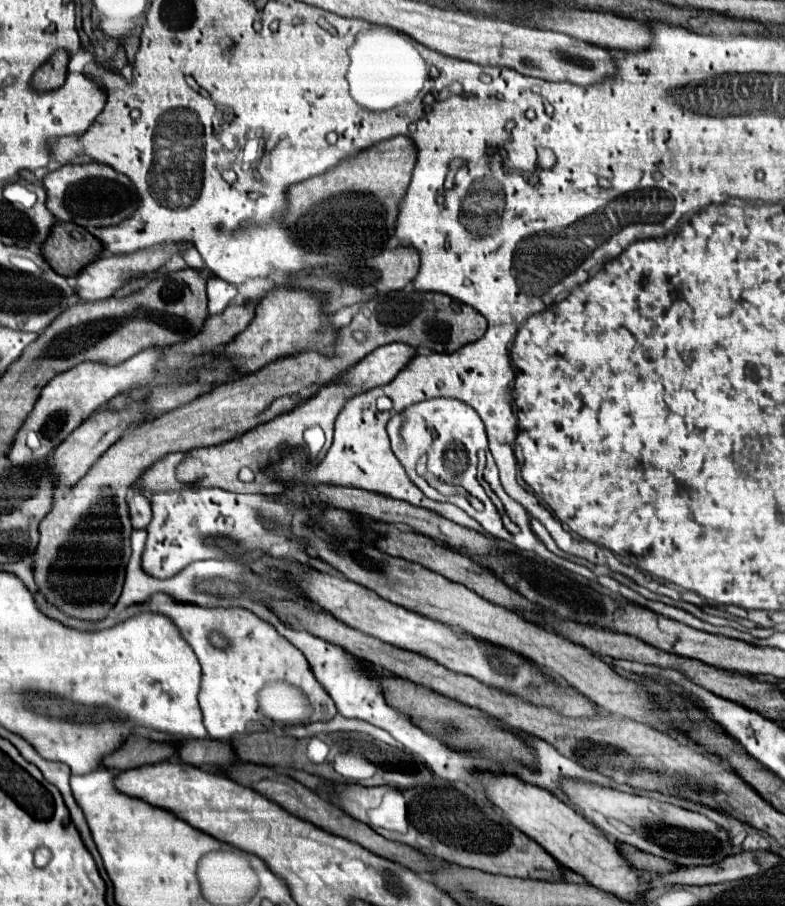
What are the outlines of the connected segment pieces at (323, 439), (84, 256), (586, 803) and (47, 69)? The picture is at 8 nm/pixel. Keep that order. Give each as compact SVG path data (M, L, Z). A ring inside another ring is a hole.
M390 343L384 345L372 353L368 353L362 361L358 361L348 373L340 375L336 381L324 385L314 397L310 397L306 403L298 405L290 413L278 415L276 419L258 425L256 429L240 435L238 439L232 439L222 445L214 447L200 447L192 449L182 455L182 461L174 469L174 481L170 483L170 455L166 459L156 461L152 467L144 469L140 475L140 487L150 493L158 491L176 491L182 487L220 487L232 493L266 493L266 495L276 495L283 493L287 489L284 483L275 476L260 472L260 465L264 465L270 459L276 459L276 455L286 449L286 447L296 447L302 445L305 448L307 456L312 464L317 464L326 455L330 443L332 443L332 433L334 433L334 419L342 411L348 399L366 393L374 387L388 385L404 367L414 357L414 349L404 343ZM242 467L249 467L254 471L255 478L251 482L243 482L238 478L238 471ZM224 485L236 485L236 487L224 487Z
M56 221L42 245L42 257L62 277L74 277L100 251L98 239L84 227Z
M564 781L562 789L574 809L584 815L592 825L602 829L608 837L618 839L620 843L634 845L640 851L664 857L668 861L676 861L684 867L712 865L734 853L728 831L724 831L722 835L722 827L700 813L686 811L670 803L660 803L650 797L622 793L590 783Z
M56 51L32 77L30 85L32 89L40 91L52 91L58 89L66 79L66 65L68 65L68 53Z

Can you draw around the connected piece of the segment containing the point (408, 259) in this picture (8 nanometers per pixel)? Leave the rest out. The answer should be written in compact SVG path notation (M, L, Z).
M386 249L380 255L366 261L366 265L378 271L378 281L372 285L376 295L386 295L390 291L400 291L416 277L416 269L420 269L420 259L414 249Z

